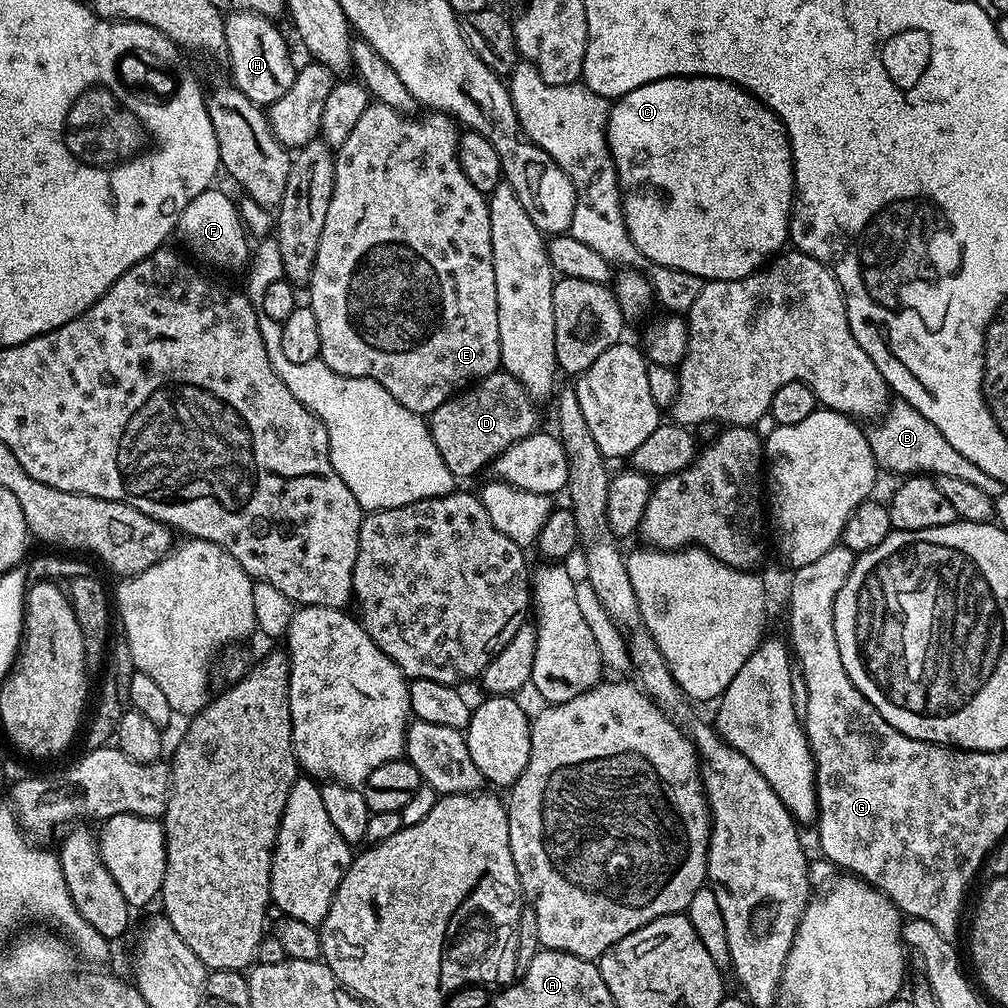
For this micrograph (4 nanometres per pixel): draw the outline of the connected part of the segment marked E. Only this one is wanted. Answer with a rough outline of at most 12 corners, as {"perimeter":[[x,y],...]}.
{"perimeter":[[447,114],[335,153],[319,359],[427,417],[500,368]]}

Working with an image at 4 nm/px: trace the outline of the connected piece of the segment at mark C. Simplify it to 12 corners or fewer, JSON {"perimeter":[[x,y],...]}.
{"perimeter":[[740,85],[619,97],[608,148],[649,262],[741,280],[789,243],[782,121]]}

